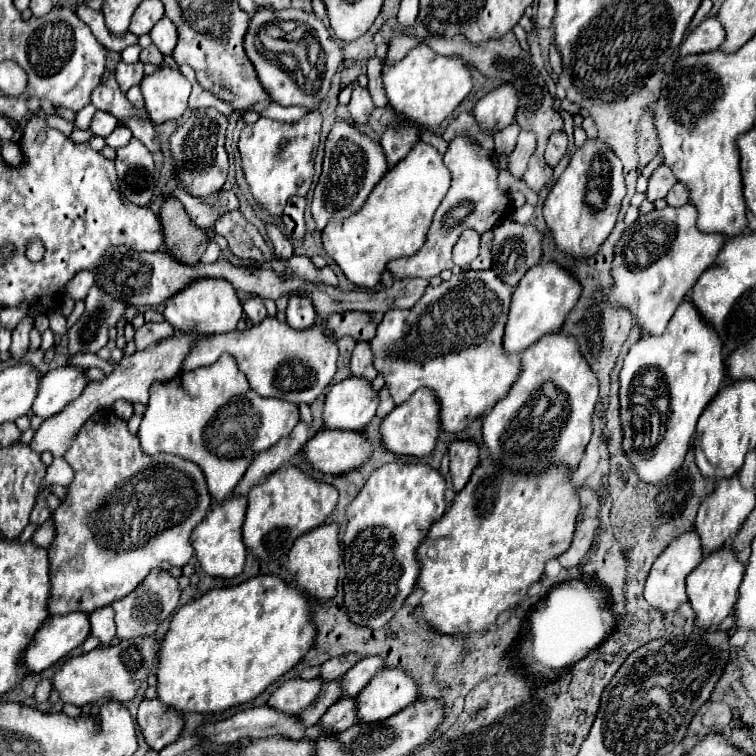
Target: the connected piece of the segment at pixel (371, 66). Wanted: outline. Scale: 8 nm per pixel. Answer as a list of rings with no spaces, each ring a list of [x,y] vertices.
[[[378,58],[368,60],[368,90],[370,90],[370,96],[376,106],[388,104],[388,98],[386,98],[386,92],[382,86],[382,60],[378,60]]]

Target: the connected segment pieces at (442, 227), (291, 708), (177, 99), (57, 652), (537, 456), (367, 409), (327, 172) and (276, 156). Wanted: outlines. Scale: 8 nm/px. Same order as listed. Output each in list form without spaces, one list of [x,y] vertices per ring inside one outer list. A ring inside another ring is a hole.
[[[468,134],[456,136],[448,144],[448,150],[444,154],[444,164],[452,172],[450,190],[444,196],[440,208],[436,210],[434,222],[428,232],[426,246],[410,258],[392,260],[388,264],[388,270],[394,272],[396,280],[402,280],[402,278],[428,280],[428,278],[438,276],[442,270],[452,268],[454,266],[452,264],[452,246],[456,244],[458,236],[466,228],[474,228],[476,232],[484,234],[484,232],[492,230],[496,224],[500,224],[500,220],[504,220],[512,212],[508,194],[498,186],[498,168],[494,166],[494,154],[484,150],[476,138],[472,138]]]
[[[320,678],[288,680],[270,696],[268,706],[276,708],[280,712],[286,712],[286,714],[298,714],[318,698],[322,684],[324,682]]]
[[[164,66],[158,72],[144,76],[140,88],[144,94],[146,110],[154,124],[180,120],[188,108],[190,82],[180,70]]]
[[[84,612],[68,616],[50,616],[36,632],[32,646],[24,654],[30,672],[42,672],[64,658],[70,650],[78,648],[90,634],[90,620]]]
[[[552,332],[552,336],[544,336],[540,344],[532,344],[532,348],[528,348],[528,352],[522,352],[520,358],[520,378],[510,388],[508,396],[496,402],[482,424],[482,434],[486,446],[490,448],[490,456],[494,462],[512,470],[544,470],[550,464],[562,464],[568,470],[576,470],[592,436],[592,412],[598,398],[598,380],[594,372],[588,368],[584,356],[580,356],[576,338],[566,332]]]
[[[350,376],[330,388],[324,404],[324,426],[334,430],[364,430],[376,416],[378,392],[368,380]]]
[[[336,120],[326,138],[326,156],[322,176],[314,188],[312,216],[316,228],[322,230],[332,218],[348,218],[368,198],[378,180],[386,174],[388,160],[378,142],[370,140],[368,134],[360,132],[350,120]]]
[[[312,110],[302,120],[292,124],[260,116],[256,124],[248,124],[242,130],[238,150],[242,158],[244,178],[254,198],[270,216],[282,216],[282,210],[290,196],[308,194],[314,176],[314,156],[320,142],[320,124],[320,112]],[[282,140],[286,140],[286,146],[280,146]]]

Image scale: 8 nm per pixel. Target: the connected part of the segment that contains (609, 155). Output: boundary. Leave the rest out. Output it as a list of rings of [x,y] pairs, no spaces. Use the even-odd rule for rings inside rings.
[[[588,138],[584,146],[574,150],[566,170],[554,182],[544,202],[544,220],[554,234],[558,250],[570,256],[594,256],[612,232],[624,196],[626,184],[618,156],[604,140]]]

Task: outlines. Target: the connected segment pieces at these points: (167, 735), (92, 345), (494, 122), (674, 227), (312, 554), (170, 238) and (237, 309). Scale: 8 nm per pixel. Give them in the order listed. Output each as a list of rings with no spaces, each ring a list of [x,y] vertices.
[[[158,698],[142,700],[136,718],[148,746],[156,752],[172,744],[184,728],[184,716],[176,708],[162,704]]]
[[[92,286],[86,296],[86,310],[80,320],[68,328],[68,356],[92,352],[96,354],[108,342],[108,330],[116,326],[126,304],[108,296],[102,288]]]
[[[500,84],[498,88],[494,88],[484,98],[478,100],[472,114],[484,130],[496,132],[514,122],[516,108],[518,108],[516,88],[512,88],[512,84]]]
[[[690,202],[680,208],[666,206],[664,210],[642,214],[616,244],[612,264],[614,290],[610,294],[610,302],[634,312],[636,322],[644,332],[656,336],[662,334],[676,306],[686,298],[688,290],[696,284],[712,260],[716,260],[724,240],[726,236],[704,234],[696,228],[696,208],[692,208]]]
[[[336,522],[322,524],[320,528],[314,528],[312,532],[306,532],[296,540],[296,544],[288,552],[288,572],[294,576],[294,580],[312,596],[330,600],[336,594],[336,584],[340,576],[340,526]]]
[[[166,198],[160,208],[160,222],[164,232],[164,250],[186,264],[200,262],[210,236],[198,228],[178,198]]]
[[[206,278],[184,286],[176,296],[172,296],[166,302],[166,308],[162,314],[164,314],[164,320],[170,322],[176,330],[220,334],[236,328],[236,322],[242,318],[242,306],[238,302],[238,296],[232,284],[228,284],[222,278]]]

